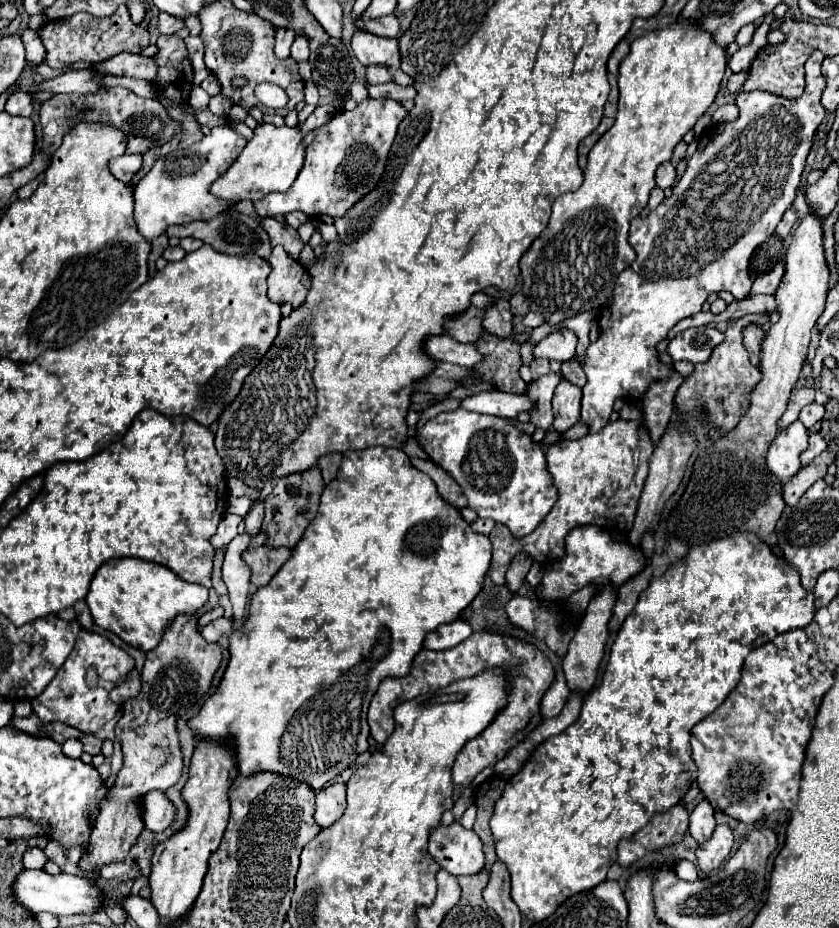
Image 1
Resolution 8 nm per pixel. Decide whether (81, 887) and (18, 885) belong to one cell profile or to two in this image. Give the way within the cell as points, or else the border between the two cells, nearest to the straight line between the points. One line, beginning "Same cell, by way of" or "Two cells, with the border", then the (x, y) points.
Same cell, by way of (29, 893)

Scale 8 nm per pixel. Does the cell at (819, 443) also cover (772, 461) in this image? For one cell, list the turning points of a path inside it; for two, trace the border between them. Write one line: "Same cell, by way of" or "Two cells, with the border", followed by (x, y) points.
Two cells, with the border (802, 467), (800, 463), (800, 455), (808, 448), (808, 439), (810, 434)

